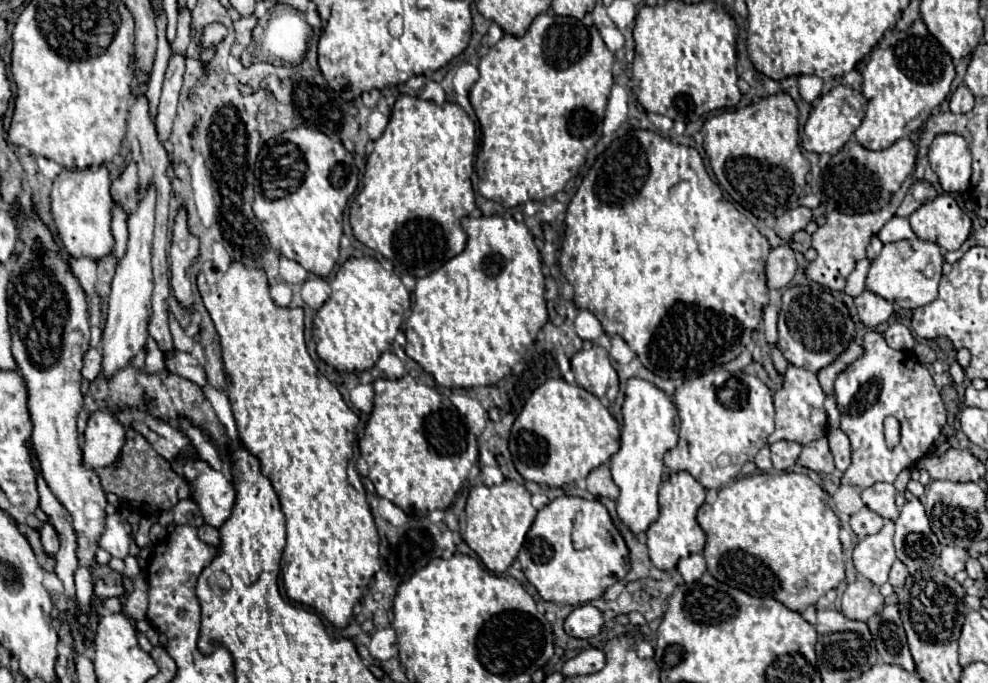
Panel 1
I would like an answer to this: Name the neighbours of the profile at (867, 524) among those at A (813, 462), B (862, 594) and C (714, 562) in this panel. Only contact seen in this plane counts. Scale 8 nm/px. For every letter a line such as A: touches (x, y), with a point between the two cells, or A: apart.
A: apart
B: apart
C: touches (853, 531)

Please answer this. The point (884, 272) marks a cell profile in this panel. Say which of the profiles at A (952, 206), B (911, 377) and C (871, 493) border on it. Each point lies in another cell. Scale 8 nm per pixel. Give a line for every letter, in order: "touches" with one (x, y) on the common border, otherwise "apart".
A: touches (930, 241)
B: apart
C: apart

